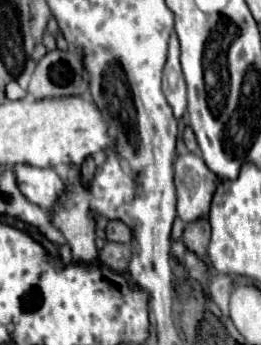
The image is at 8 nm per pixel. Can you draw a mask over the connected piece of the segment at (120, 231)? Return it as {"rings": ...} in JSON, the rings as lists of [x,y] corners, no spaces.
{"rings":[[[109,221],[107,229],[107,241],[117,241],[117,243],[131,243],[133,239],[133,231],[123,223],[123,221]]]}

